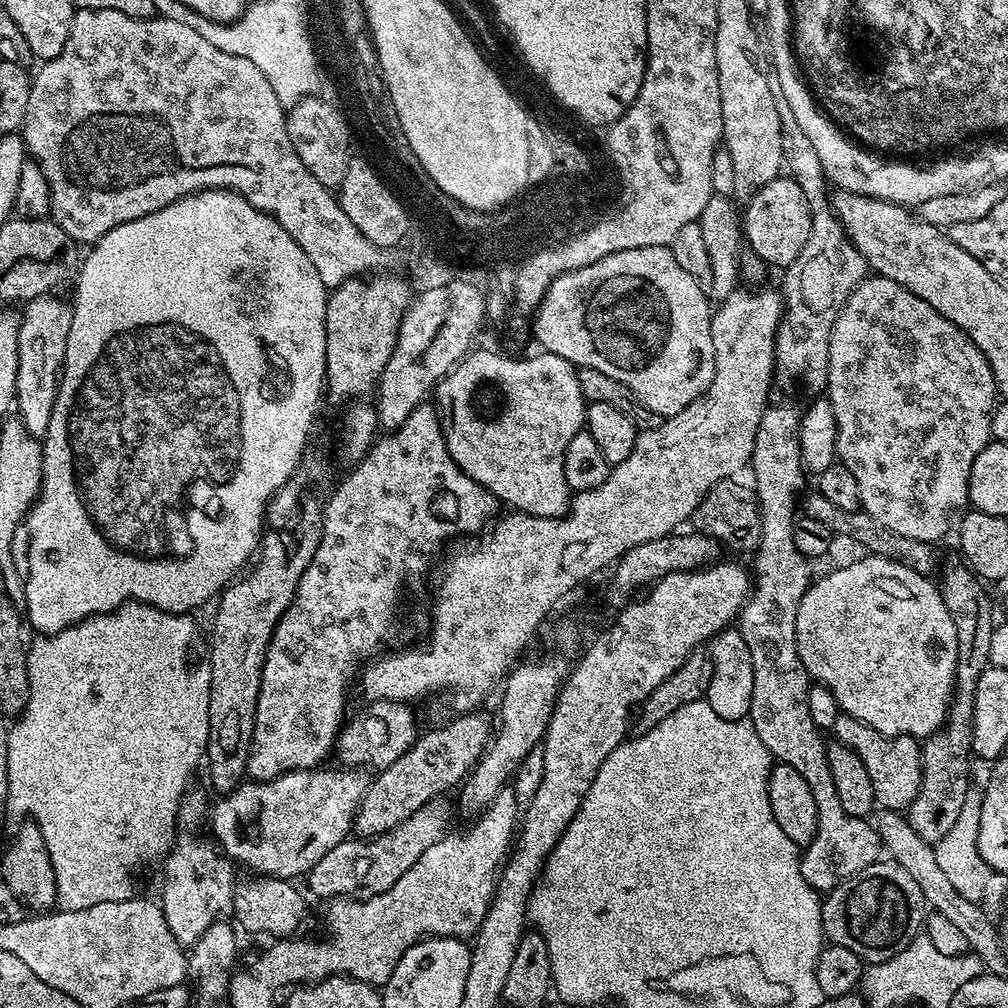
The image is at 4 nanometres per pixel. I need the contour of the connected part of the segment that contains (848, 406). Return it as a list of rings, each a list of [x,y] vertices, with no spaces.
[[[869,275],[850,294],[834,322],[834,330],[830,334],[826,399],[832,403],[836,419],[836,454],[839,463],[845,464],[858,482],[861,509],[871,514],[882,526],[894,530],[894,534],[929,542],[942,539],[947,534],[948,527],[951,524],[953,527],[957,517],[969,507],[970,466],[974,464],[974,458],[992,440],[992,409],[998,403],[996,379],[978,346],[974,346],[968,336],[952,322],[942,318],[942,314],[938,314],[938,310],[934,310],[930,302],[922,302],[922,298],[910,294],[910,290],[890,278]]]

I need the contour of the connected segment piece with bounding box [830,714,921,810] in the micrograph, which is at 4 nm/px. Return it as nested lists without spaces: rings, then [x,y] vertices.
[[[841,714],[830,729],[831,735],[837,741],[843,742],[852,748],[858,758],[862,760],[862,766],[866,766],[866,774],[870,774],[870,786],[874,786],[874,798],[880,808],[893,810],[907,810],[914,798],[920,792],[920,754],[921,749],[916,748],[912,742],[893,743],[889,737],[854,719],[853,716]]]

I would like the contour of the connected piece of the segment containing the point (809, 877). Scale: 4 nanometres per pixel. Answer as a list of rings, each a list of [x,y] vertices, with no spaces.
[[[775,404],[765,408],[762,422],[758,422],[750,461],[751,483],[760,508],[760,547],[754,553],[756,576],[754,572],[750,595],[740,610],[738,631],[746,646],[750,646],[750,662],[754,662],[754,690],[748,711],[754,730],[758,730],[758,738],[762,738],[762,746],[766,746],[769,754],[779,763],[794,766],[794,770],[806,778],[810,794],[814,794],[818,830],[816,837],[803,849],[800,869],[811,888],[827,894],[838,881],[847,880],[866,866],[877,863],[882,856],[882,845],[876,829],[867,819],[848,816],[846,810],[842,810],[828,773],[826,740],[820,737],[823,735],[814,718],[810,718],[810,677],[798,658],[796,645],[796,615],[802,594],[806,594],[810,583],[810,560],[794,546],[792,533],[792,526],[798,519],[800,487],[806,477],[804,460],[800,456],[801,413],[788,404]]]

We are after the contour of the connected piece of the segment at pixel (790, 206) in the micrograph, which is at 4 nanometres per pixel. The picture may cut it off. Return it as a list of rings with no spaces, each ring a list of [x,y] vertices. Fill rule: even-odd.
[[[781,174],[776,179],[766,182],[747,201],[748,209],[742,212],[742,236],[750,247],[751,255],[772,264],[777,270],[788,267],[798,254],[802,254],[802,246],[806,246],[806,238],[810,238],[810,206],[806,202],[798,182],[787,174]]]

